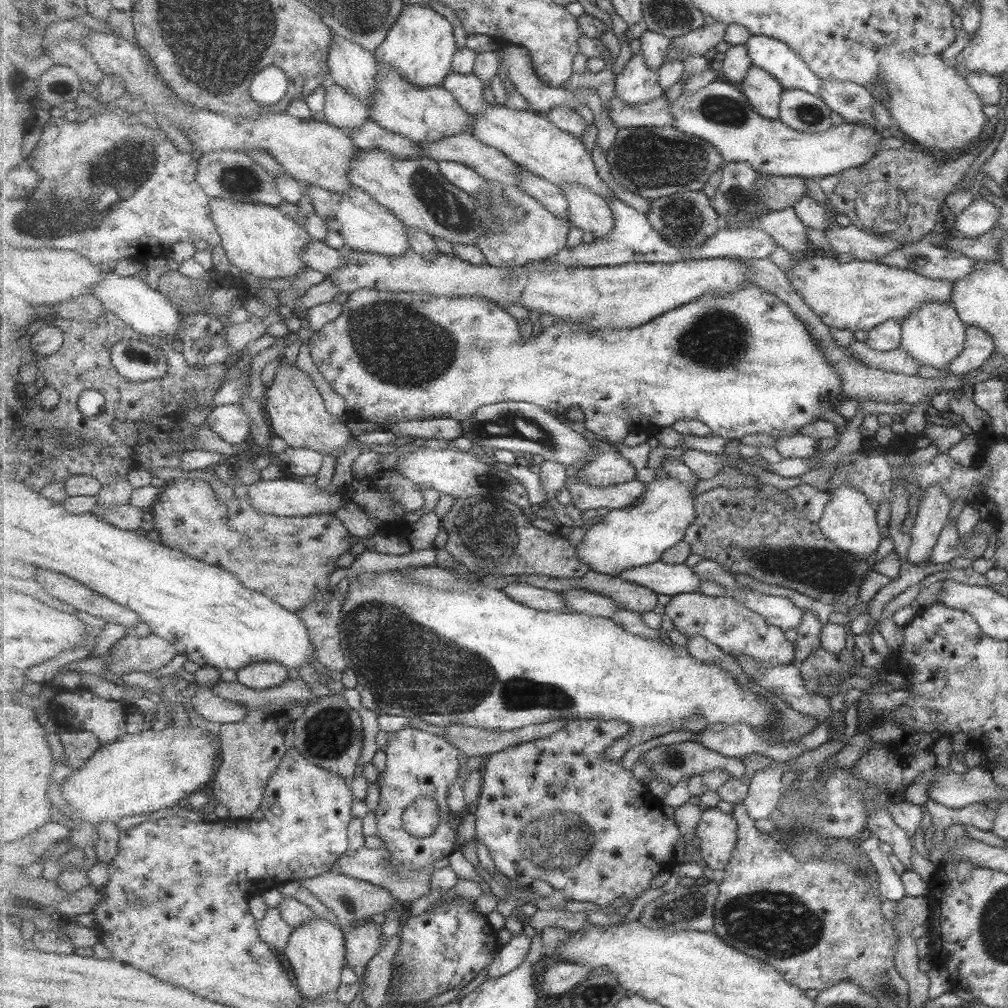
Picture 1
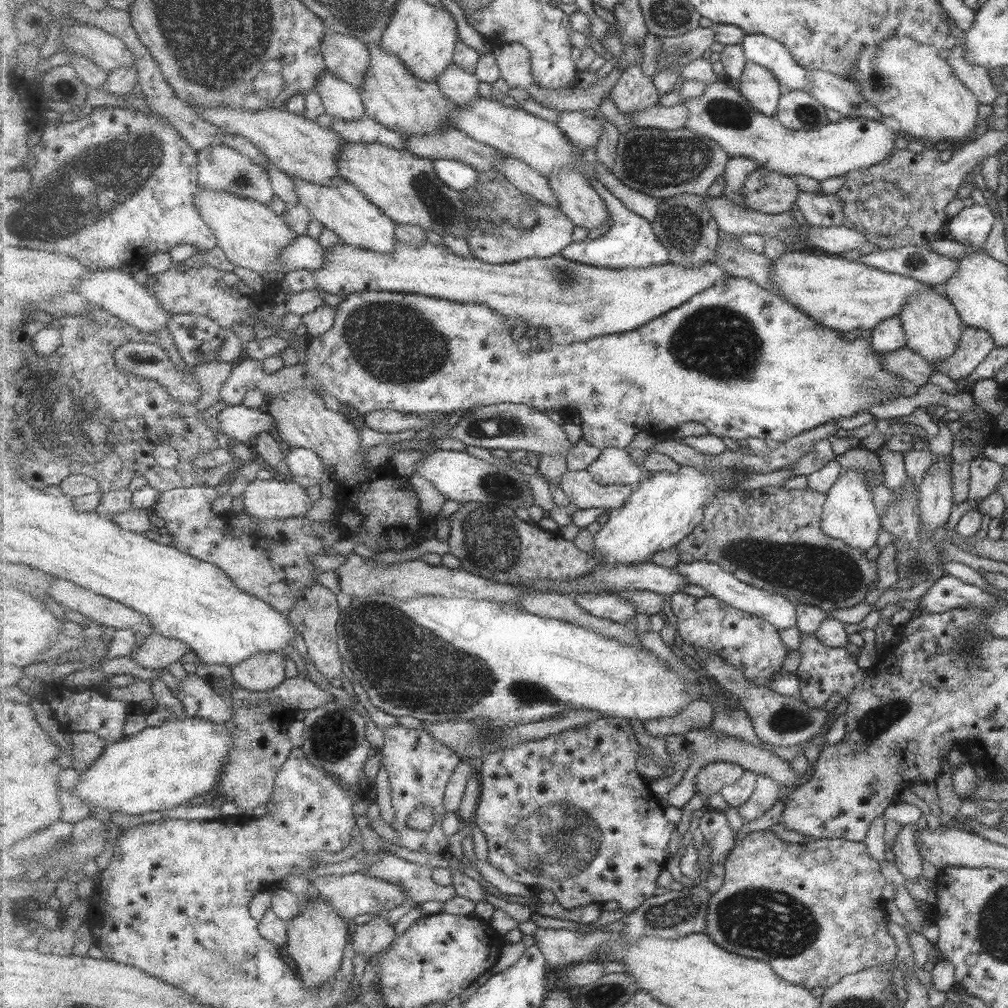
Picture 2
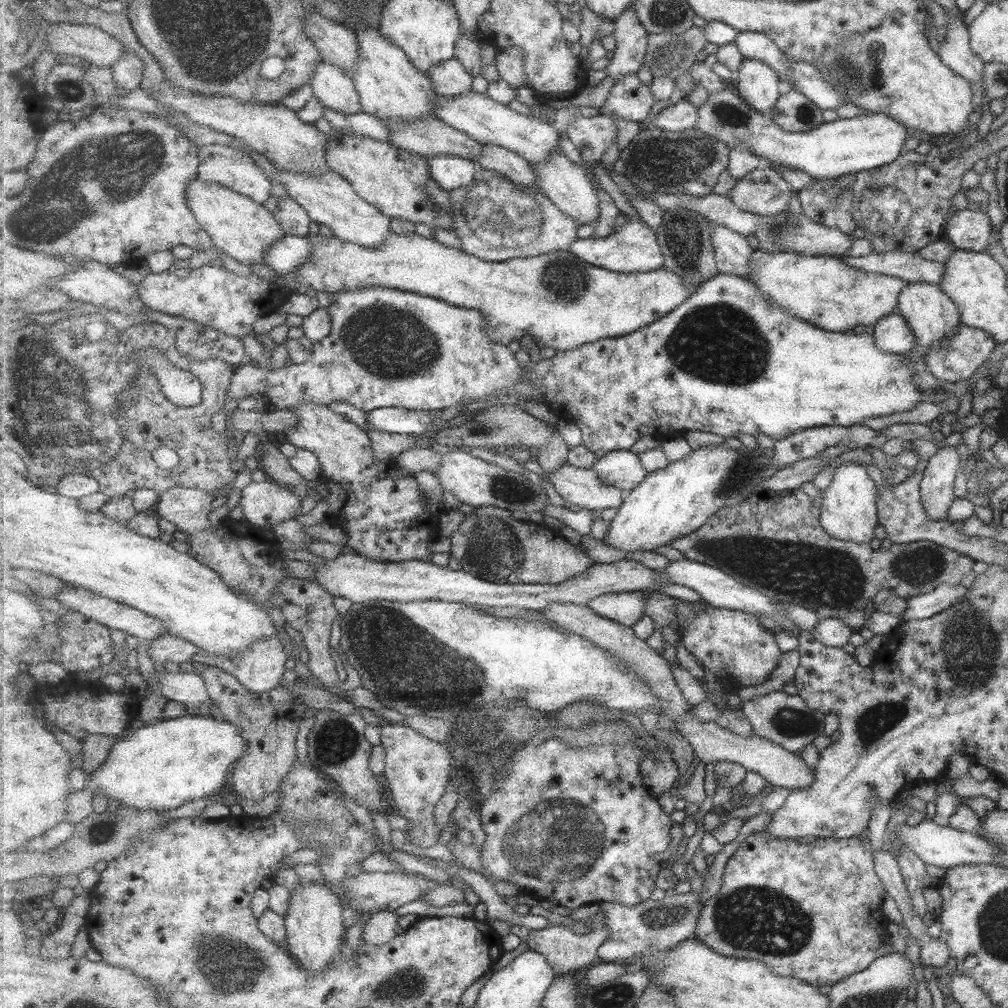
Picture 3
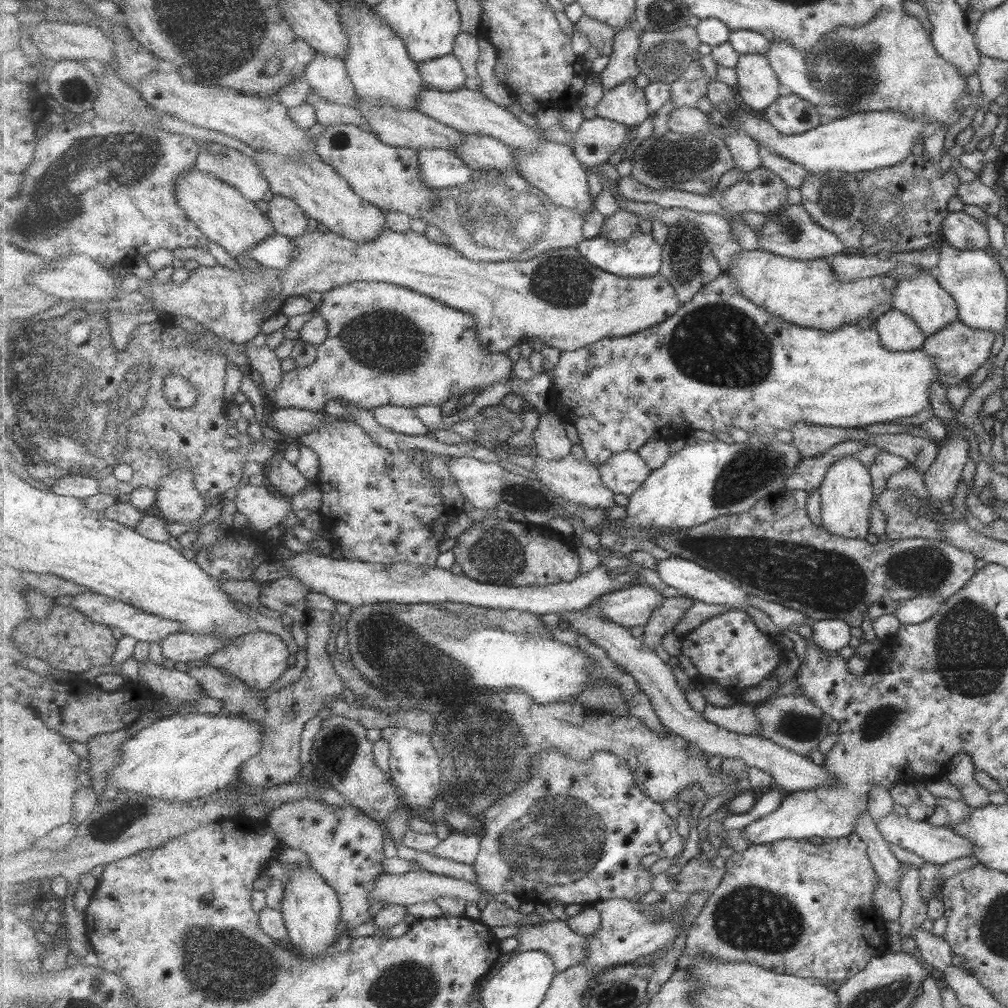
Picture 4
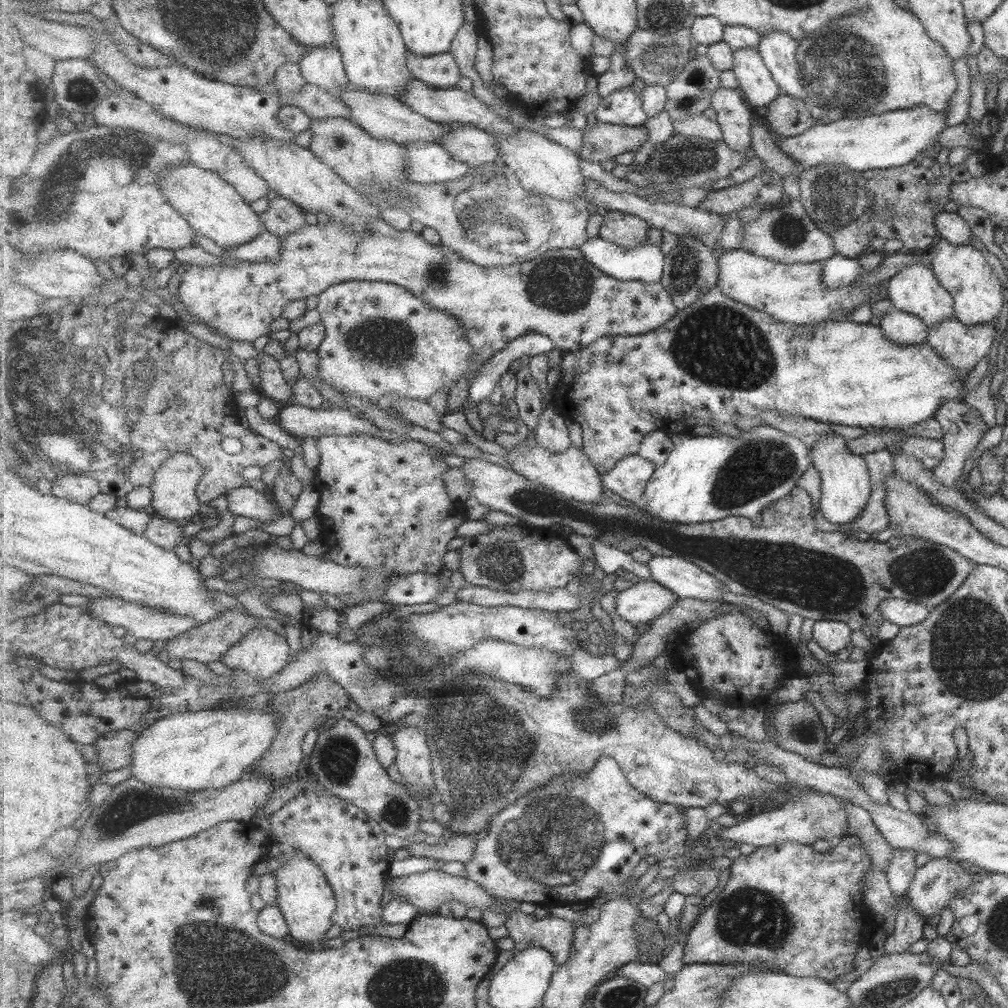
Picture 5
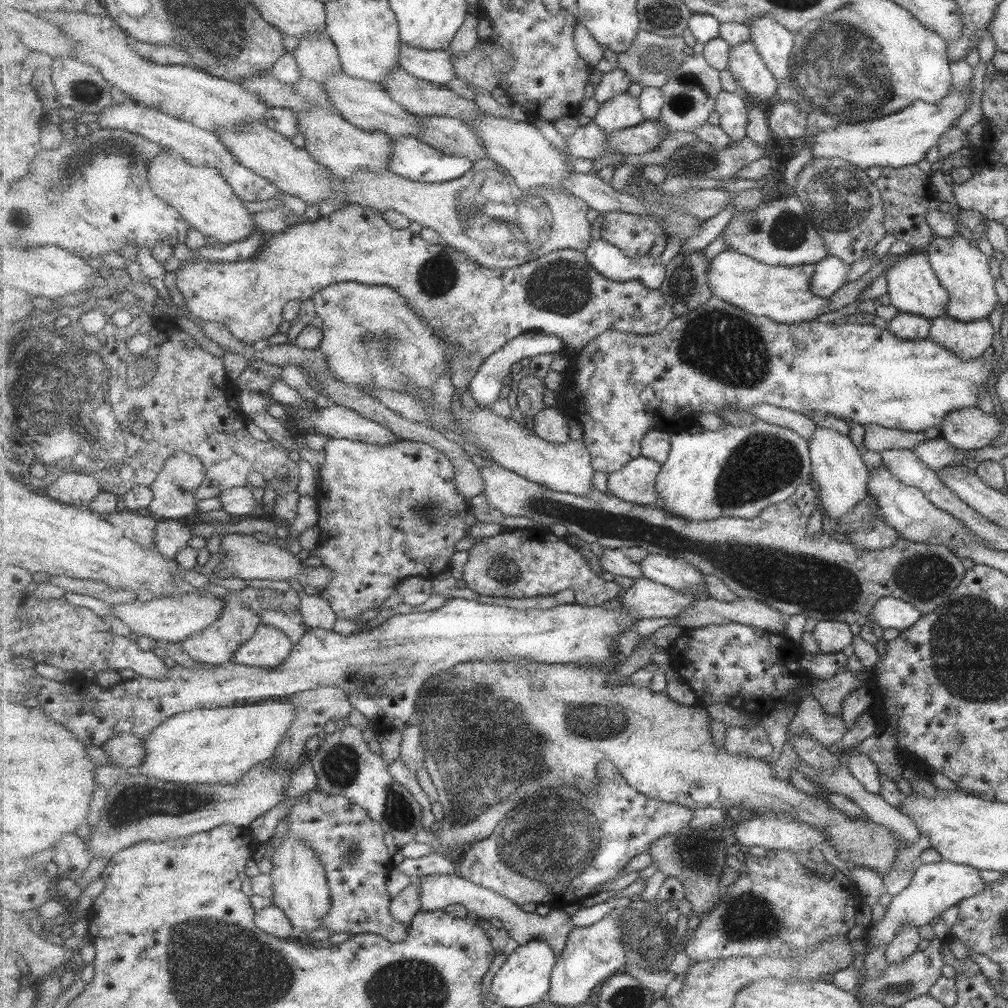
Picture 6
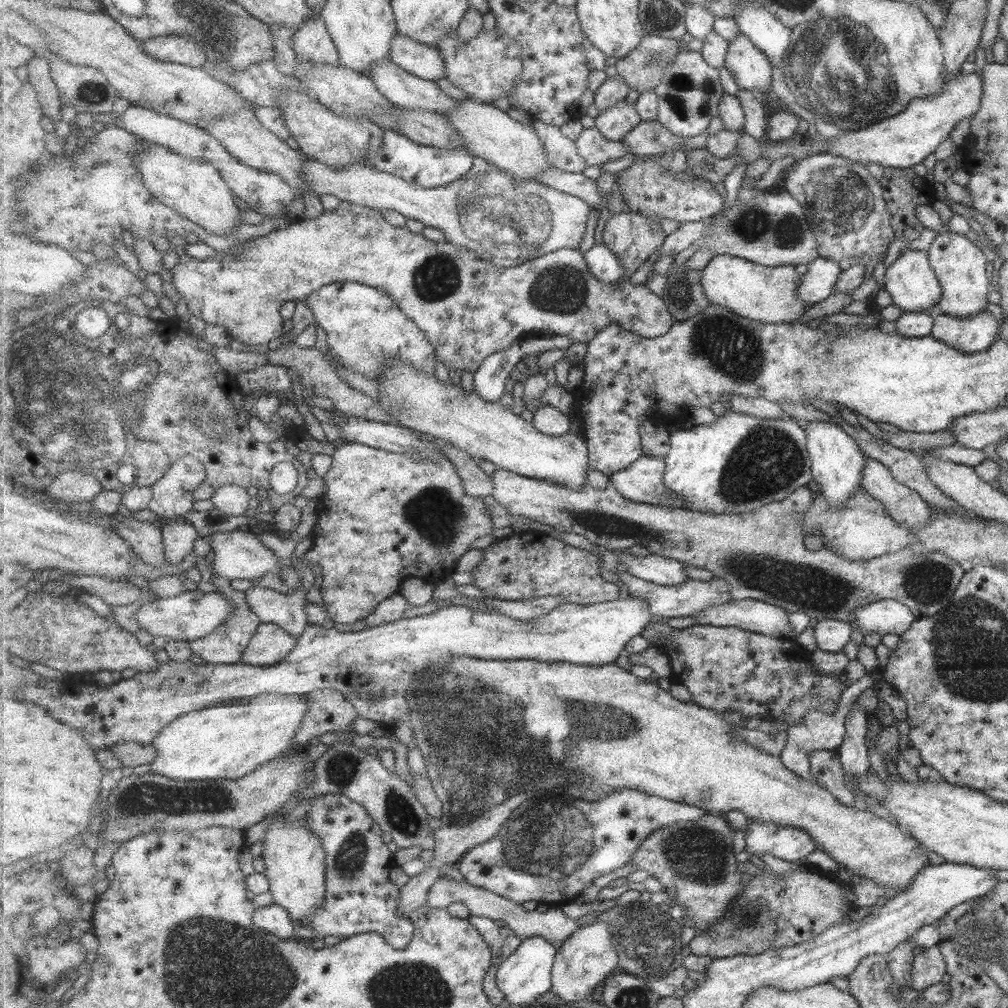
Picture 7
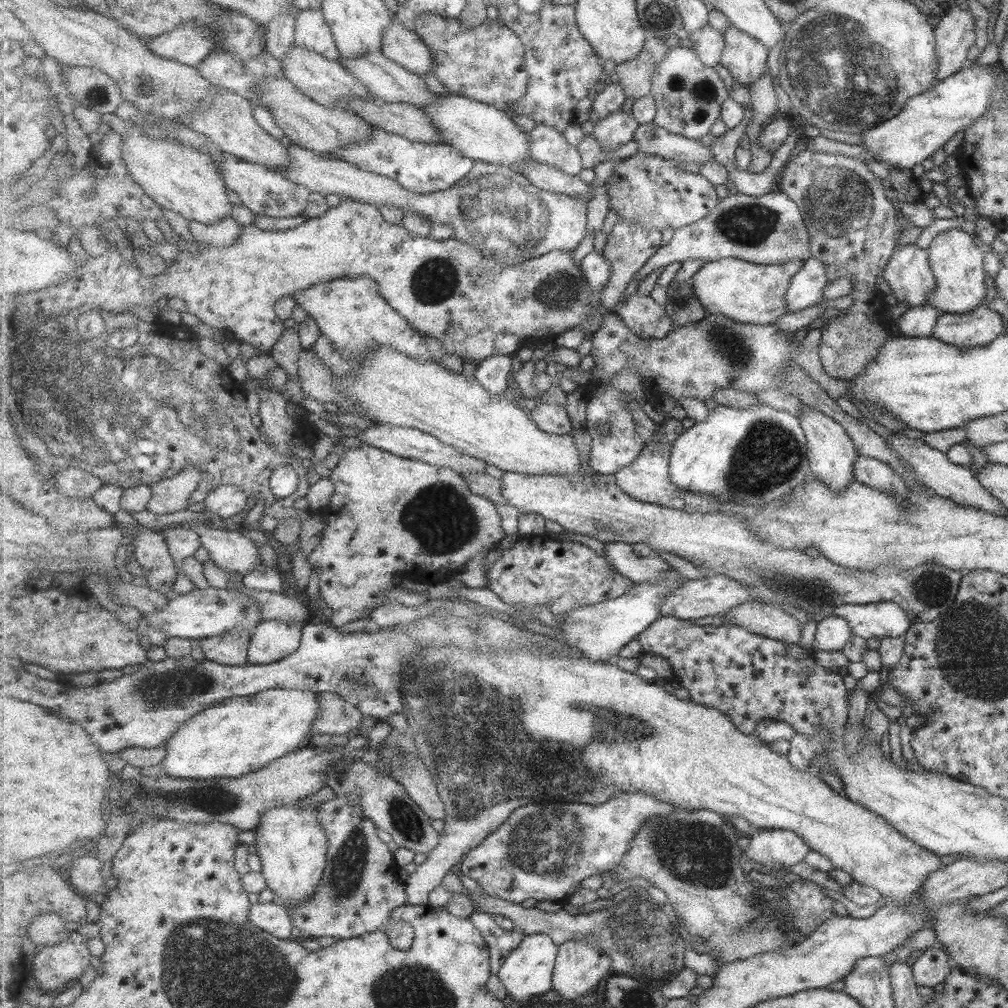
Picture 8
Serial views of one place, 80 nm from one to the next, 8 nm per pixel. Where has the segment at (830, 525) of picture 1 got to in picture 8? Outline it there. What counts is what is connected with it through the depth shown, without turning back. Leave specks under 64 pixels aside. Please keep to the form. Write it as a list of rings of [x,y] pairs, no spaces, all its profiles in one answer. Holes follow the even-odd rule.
[[[802,404],[800,409],[801,413],[798,418],[801,420],[803,434],[806,437],[806,457],[809,459],[812,477],[821,480],[831,492],[845,490],[847,484],[855,480],[853,466],[857,454],[856,448],[847,433],[835,420],[831,420],[829,416],[825,416],[819,410],[809,408],[805,404]]]

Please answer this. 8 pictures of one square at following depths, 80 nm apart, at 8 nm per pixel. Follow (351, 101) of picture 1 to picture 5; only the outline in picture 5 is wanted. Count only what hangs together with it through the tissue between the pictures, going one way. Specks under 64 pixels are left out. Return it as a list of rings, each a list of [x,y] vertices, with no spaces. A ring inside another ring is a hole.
[[[336,45],[308,47],[299,63],[307,83],[324,86],[340,98],[342,88],[349,80],[341,51]]]

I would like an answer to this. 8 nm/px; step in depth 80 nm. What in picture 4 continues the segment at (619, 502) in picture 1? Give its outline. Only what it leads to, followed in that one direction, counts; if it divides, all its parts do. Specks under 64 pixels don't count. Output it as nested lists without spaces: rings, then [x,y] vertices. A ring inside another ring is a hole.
[[[538,454],[537,458],[533,458],[533,460],[533,472],[537,476],[537,480],[545,484],[553,493],[591,508],[606,509],[616,505],[613,500],[613,496],[616,496],[615,493],[606,488],[600,468],[589,459],[580,459],[575,454],[570,454],[565,458],[547,460]]]

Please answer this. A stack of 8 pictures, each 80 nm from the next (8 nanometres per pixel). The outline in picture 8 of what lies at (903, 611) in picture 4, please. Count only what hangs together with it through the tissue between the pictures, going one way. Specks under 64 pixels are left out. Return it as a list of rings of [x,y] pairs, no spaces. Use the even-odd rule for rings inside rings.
[[[894,602],[848,605],[835,608],[833,616],[847,622],[854,638],[895,638],[903,635],[912,623]]]

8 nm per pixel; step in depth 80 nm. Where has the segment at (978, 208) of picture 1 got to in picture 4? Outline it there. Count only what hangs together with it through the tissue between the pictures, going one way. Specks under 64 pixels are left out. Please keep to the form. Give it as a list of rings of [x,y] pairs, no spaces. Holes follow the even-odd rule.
[[[968,209],[948,212],[941,221],[940,233],[943,234],[945,242],[959,250],[983,249],[991,251],[986,229],[979,221],[973,219]]]

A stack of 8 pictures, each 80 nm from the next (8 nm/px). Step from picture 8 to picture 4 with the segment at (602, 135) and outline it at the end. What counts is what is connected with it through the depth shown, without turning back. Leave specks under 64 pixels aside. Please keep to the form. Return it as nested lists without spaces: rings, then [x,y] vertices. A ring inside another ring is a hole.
[[[631,79],[617,88],[607,90],[603,100],[596,106],[595,111],[598,116],[624,125],[633,125],[635,128],[635,126],[643,124],[649,118],[649,105],[644,89],[637,87],[633,79]]]

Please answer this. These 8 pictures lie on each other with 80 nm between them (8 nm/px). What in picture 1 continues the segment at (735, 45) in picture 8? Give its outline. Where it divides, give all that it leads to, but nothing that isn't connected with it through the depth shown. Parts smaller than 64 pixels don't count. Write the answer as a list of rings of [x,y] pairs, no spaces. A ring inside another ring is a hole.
[[[753,65],[740,86],[759,114],[773,120],[781,118],[780,105],[784,86],[774,74]]]

